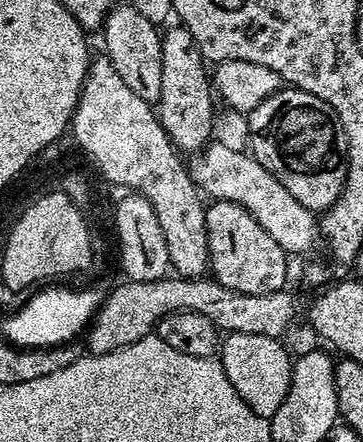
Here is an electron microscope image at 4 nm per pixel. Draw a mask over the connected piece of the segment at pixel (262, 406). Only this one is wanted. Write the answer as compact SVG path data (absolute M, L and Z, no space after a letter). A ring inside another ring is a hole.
M233 332L222 337L217 353L229 382L233 382L233 390L241 394L245 406L268 418L277 414L277 406L281 406L285 394L289 394L293 356L283 349L283 342L273 336Z

